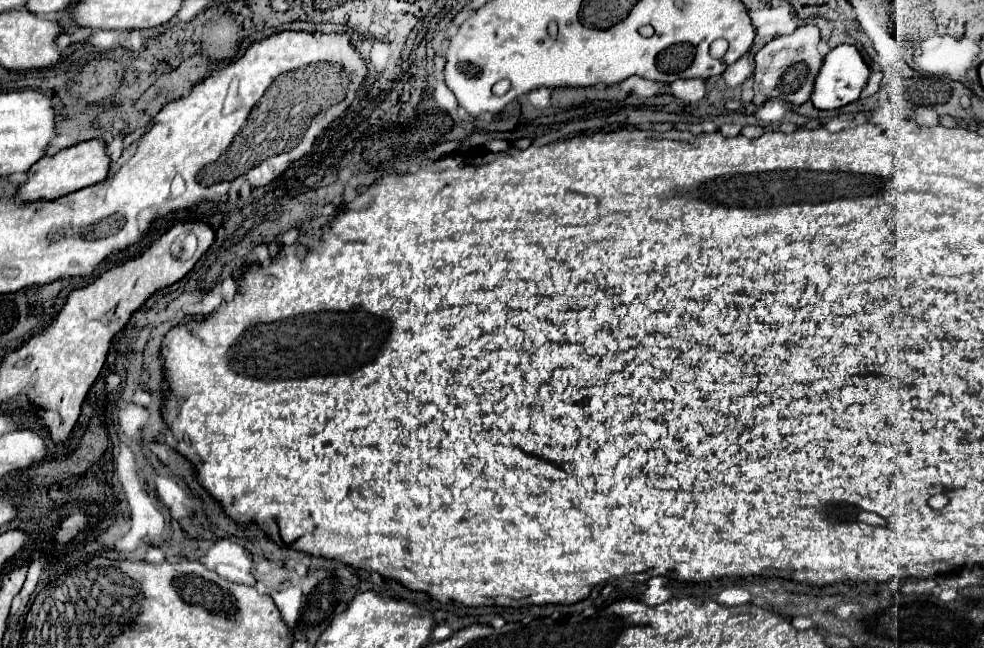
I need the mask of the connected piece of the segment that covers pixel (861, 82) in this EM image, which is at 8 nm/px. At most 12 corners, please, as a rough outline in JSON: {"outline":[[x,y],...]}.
{"outline":[[852,44],[824,56],[810,102],[834,110],[860,98],[870,68]]}

